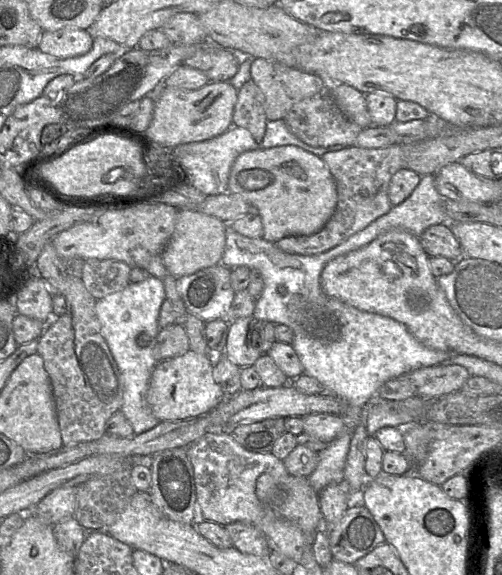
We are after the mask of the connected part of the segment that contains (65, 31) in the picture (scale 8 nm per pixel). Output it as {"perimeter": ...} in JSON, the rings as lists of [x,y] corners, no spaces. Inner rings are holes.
{"perimeter":[[[65,27],[56,31],[43,31],[38,49],[58,58],[86,54],[93,45],[93,36],[84,29]]]}

